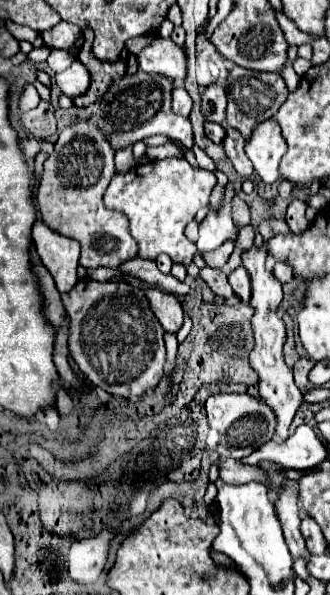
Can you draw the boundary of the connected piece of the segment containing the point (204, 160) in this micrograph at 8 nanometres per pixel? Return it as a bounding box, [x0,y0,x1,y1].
[192,145,216,171]

